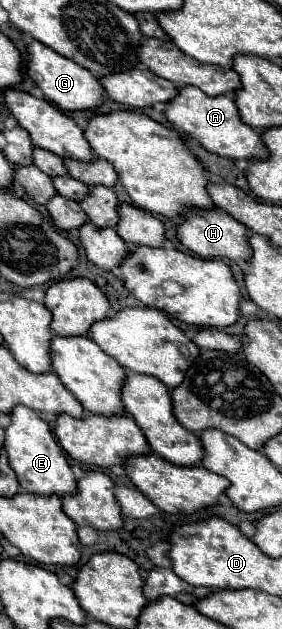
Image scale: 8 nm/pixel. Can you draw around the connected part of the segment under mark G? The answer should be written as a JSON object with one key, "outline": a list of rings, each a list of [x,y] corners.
{"outline":[[[36,39],[28,43],[28,63],[26,63],[28,77],[42,89],[42,93],[60,109],[78,111],[78,109],[94,109],[98,107],[104,97],[104,89],[96,75],[92,75],[88,69],[80,67],[78,63],[70,61],[68,57],[58,55],[56,51],[50,51],[50,47],[44,47]]]}

